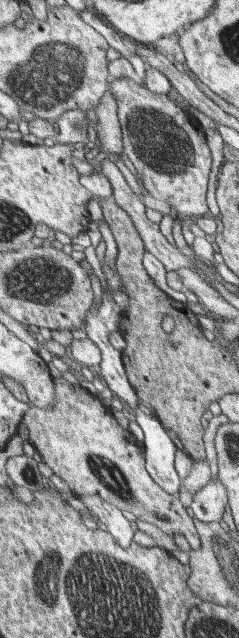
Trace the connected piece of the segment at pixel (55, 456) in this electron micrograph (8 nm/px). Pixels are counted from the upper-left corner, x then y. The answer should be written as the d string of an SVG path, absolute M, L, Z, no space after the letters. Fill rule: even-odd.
M61 384L56 389L56 402L50 408L30 409L23 420L28 427L28 442L44 456L45 463L53 474L58 474L77 496L102 496L116 504L130 522L139 520L150 523L169 536L182 534L191 549L199 550L201 536L197 532L198 528L195 528L197 524L193 524L193 515L185 510L179 494L165 492L150 476L146 468L143 444L127 428L123 428L104 401L97 400L98 397L88 389L61 388Z

